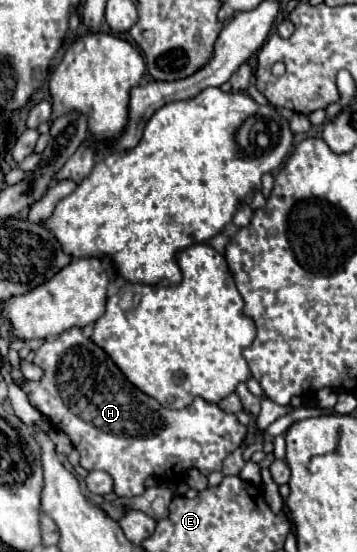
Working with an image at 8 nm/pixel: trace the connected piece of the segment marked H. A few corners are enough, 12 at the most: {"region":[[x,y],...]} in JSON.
{"region":[[79,328],[23,386],[115,494],[221,470],[247,428],[163,408]]}

